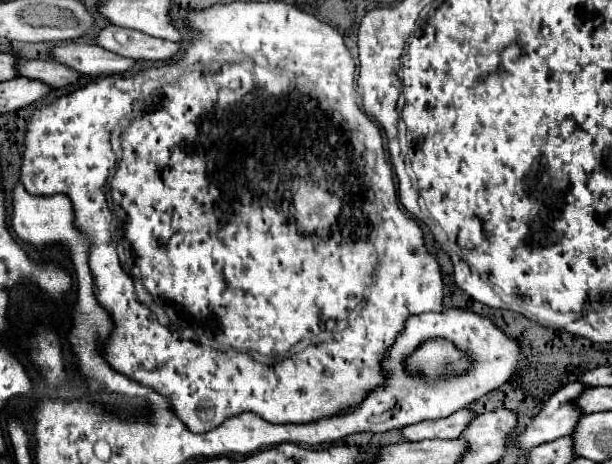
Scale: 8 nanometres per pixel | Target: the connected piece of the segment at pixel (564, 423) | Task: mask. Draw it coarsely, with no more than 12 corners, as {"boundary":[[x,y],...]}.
{"boundary":[[572,382],[546,402],[516,436],[534,448],[568,436],[584,412],[576,398],[590,386]]}

